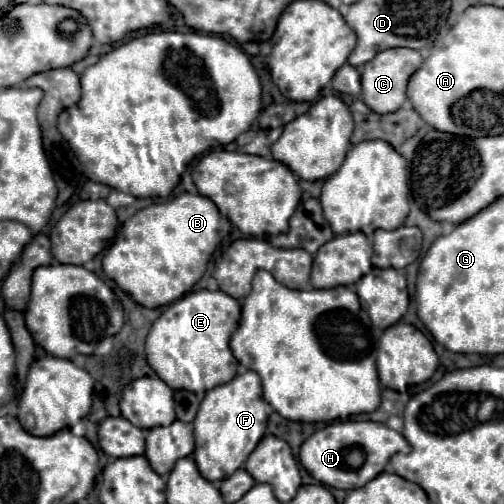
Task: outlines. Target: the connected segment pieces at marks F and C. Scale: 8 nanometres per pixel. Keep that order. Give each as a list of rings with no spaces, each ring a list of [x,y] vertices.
[[[254,371],[236,375],[230,383],[214,387],[202,399],[194,419],[194,461],[200,475],[208,481],[222,481],[244,465],[266,433],[268,403],[262,399],[262,383]]]
[[[388,49],[380,51],[372,61],[360,67],[362,75],[362,99],[376,113],[392,113],[406,101],[406,85],[410,75],[422,65],[422,55],[412,49]]]

